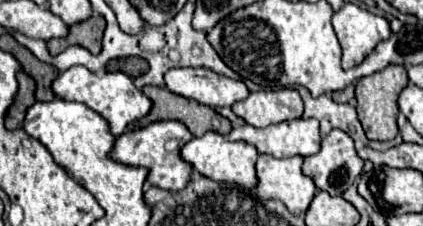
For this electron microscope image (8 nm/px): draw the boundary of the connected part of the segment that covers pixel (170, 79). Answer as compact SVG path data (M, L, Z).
M172 68L164 74L164 82L174 94L194 98L210 108L232 106L250 94L242 80L232 80L208 68Z

